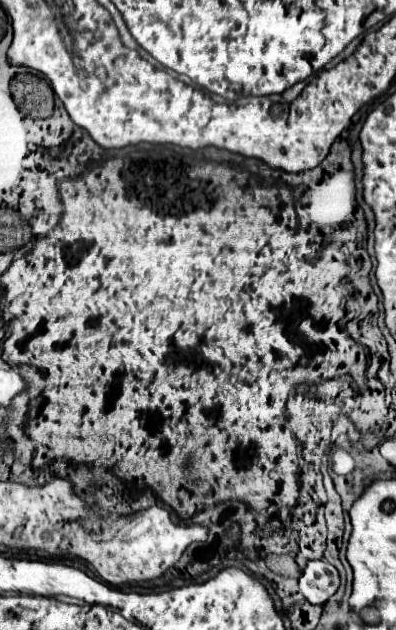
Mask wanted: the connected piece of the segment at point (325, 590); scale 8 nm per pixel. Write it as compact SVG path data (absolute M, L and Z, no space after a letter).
M310 560L300 576L300 594L310 604L326 604L326 600L338 590L340 578L332 564L326 560Z

